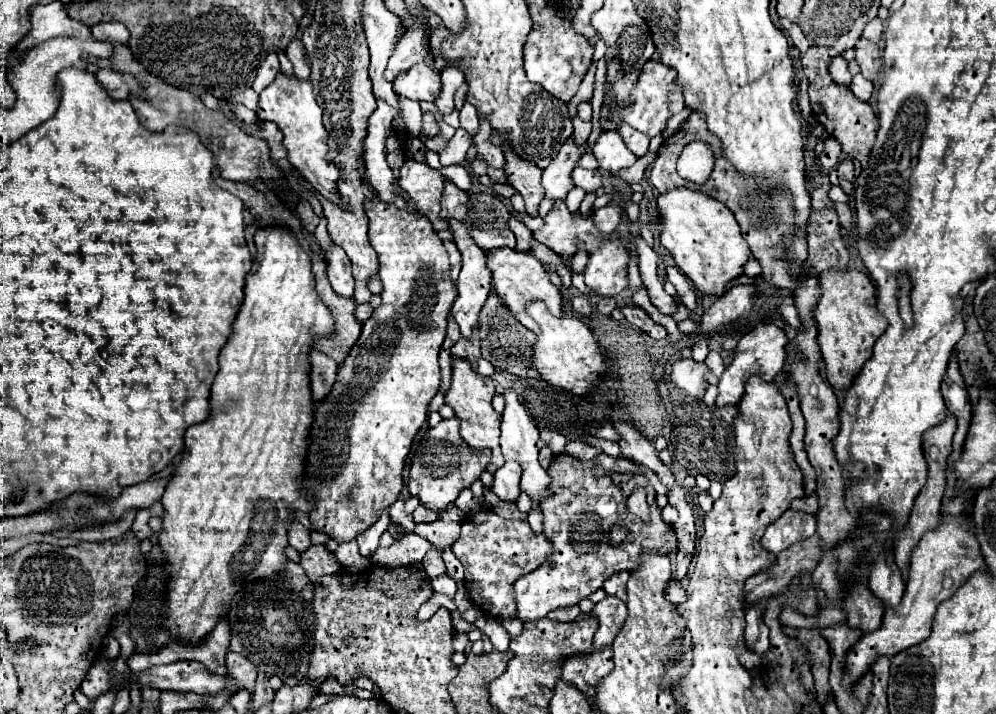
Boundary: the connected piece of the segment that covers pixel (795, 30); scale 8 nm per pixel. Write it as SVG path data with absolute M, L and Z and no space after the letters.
M780 20L780 24L782 24L782 28L786 30L786 34L788 34L788 38L790 38L790 44L794 46L794 48L798 48L800 52L806 52L810 46L808 46L808 40L806 40L806 36L804 36L804 32L798 28L798 24L794 24L794 22L790 22L790 20Z

